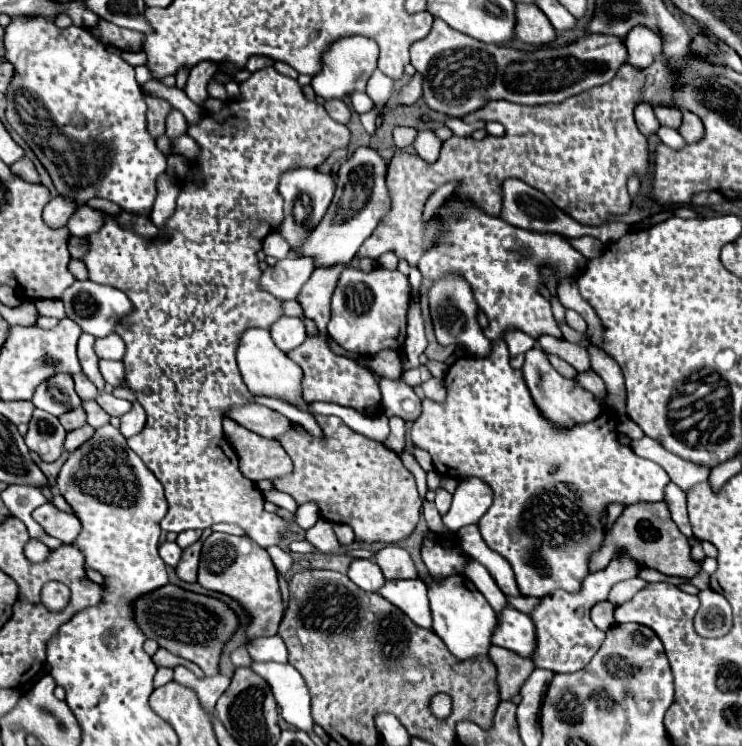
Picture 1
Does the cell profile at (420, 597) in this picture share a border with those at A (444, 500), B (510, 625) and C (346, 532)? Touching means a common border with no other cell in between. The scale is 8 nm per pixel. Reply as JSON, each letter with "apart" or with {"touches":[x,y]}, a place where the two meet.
{"A":"apart","B":"apart","C":"apart"}

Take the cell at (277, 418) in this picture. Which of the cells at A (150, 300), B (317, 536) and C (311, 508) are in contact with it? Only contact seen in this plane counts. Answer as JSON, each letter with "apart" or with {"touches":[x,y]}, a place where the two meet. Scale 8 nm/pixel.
{"A":{"touches":[239,405]},"B":"apart","C":"apart"}

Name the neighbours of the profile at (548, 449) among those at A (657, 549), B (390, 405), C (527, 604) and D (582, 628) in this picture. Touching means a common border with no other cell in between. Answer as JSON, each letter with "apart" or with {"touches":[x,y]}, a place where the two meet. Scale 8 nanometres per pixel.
{"A":{"touches":[596,552]},"B":{"touches":[420,411]},"C":{"touches":[531,596]},"D":{"touches":[566,590]}}

